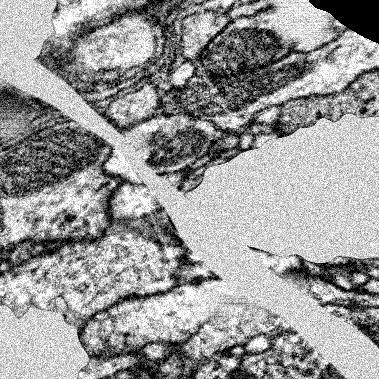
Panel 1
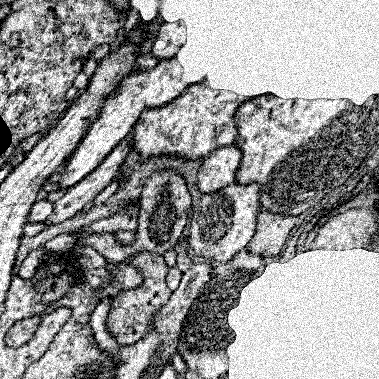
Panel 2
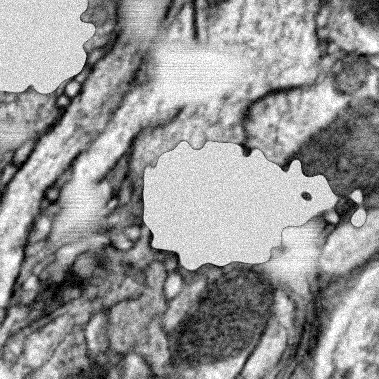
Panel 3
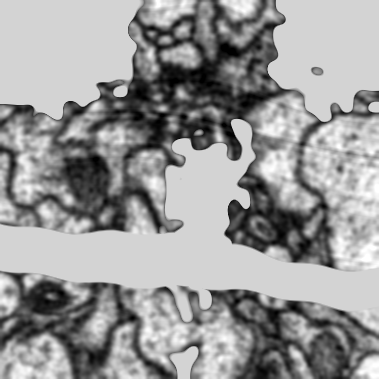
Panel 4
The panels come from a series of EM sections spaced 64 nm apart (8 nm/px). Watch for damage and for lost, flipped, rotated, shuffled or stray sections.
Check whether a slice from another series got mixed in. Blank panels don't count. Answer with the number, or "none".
4

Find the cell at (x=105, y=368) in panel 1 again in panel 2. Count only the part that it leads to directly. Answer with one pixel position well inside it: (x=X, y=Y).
(x=176, y=36)

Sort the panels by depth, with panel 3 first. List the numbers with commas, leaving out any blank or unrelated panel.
3, 2, 1

